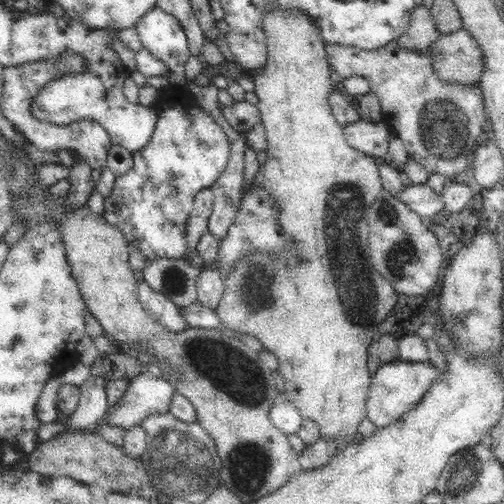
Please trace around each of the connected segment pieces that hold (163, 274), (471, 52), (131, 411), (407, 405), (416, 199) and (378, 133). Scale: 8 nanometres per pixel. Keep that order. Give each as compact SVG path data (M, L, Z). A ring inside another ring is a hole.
M160 258L152 262L147 262L143 268L144 281L150 285L156 292L172 299L172 302L182 308L192 304L197 300L197 278L201 267L190 265L189 261L184 259Z
M465 29L440 35L430 47L436 77L446 82L477 84L484 72L484 56Z
M146 368L146 372L143 371L130 380L122 398L114 406L108 406L104 416L106 420L101 423L125 429L139 425L149 416L168 412L174 394L176 389L166 377L154 376Z
M396 358L381 364L371 376L371 383L367 394L365 416L368 417L378 429L390 426L400 420L403 414L412 410L420 398L428 392L432 382L440 376L440 370L429 362L408 362Z
M406 183L398 194L395 194L395 197L405 202L410 210L417 212L418 216L421 216L425 221L445 208L441 192L436 193L426 183Z
M361 118L343 126L346 142L366 155L382 161L388 161L390 146L390 127L380 122L364 121Z

